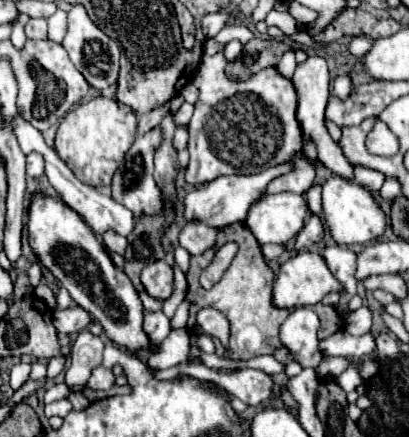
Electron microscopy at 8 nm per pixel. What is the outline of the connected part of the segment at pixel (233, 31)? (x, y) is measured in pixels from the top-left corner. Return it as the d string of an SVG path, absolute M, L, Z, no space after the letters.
M230 23L230 25L226 25L214 39L216 39L218 43L228 43L228 41L232 41L232 39L238 39L242 45L246 45L252 37L254 37L254 33L252 33L250 27L246 27L246 25L242 25L242 23Z

